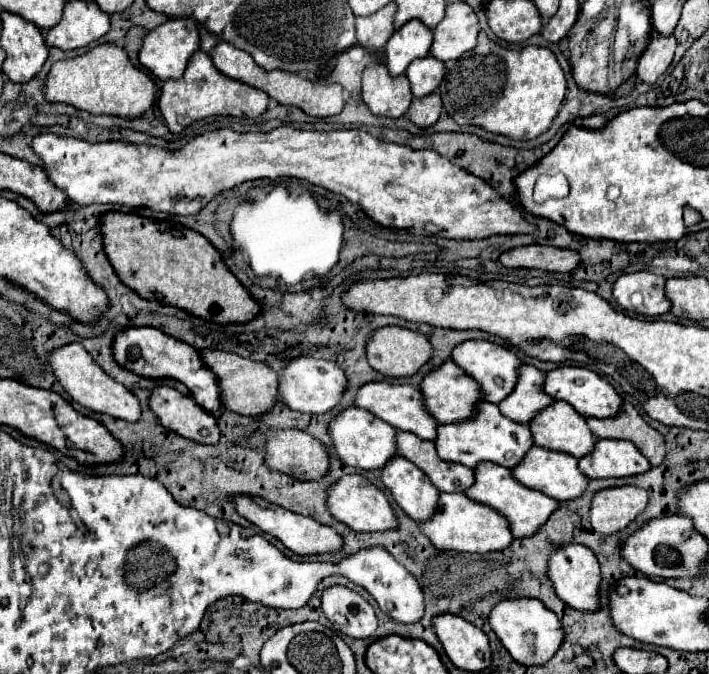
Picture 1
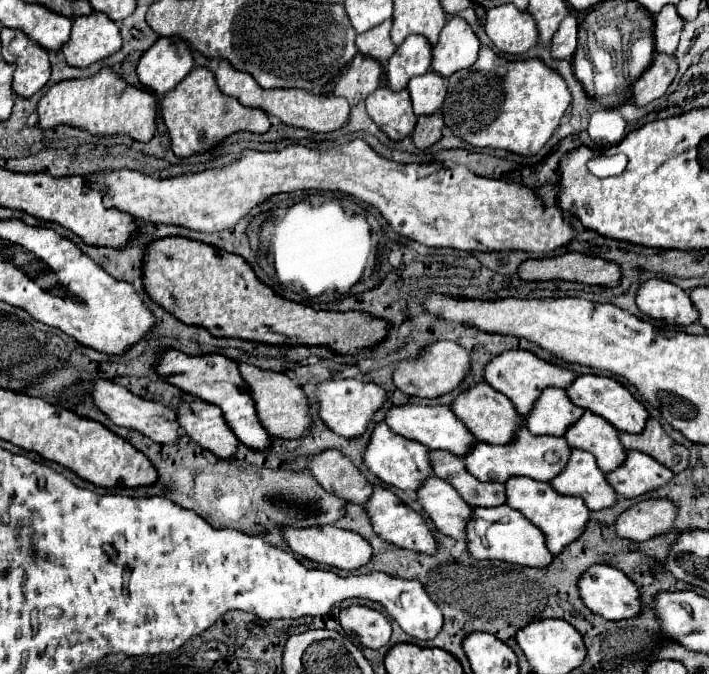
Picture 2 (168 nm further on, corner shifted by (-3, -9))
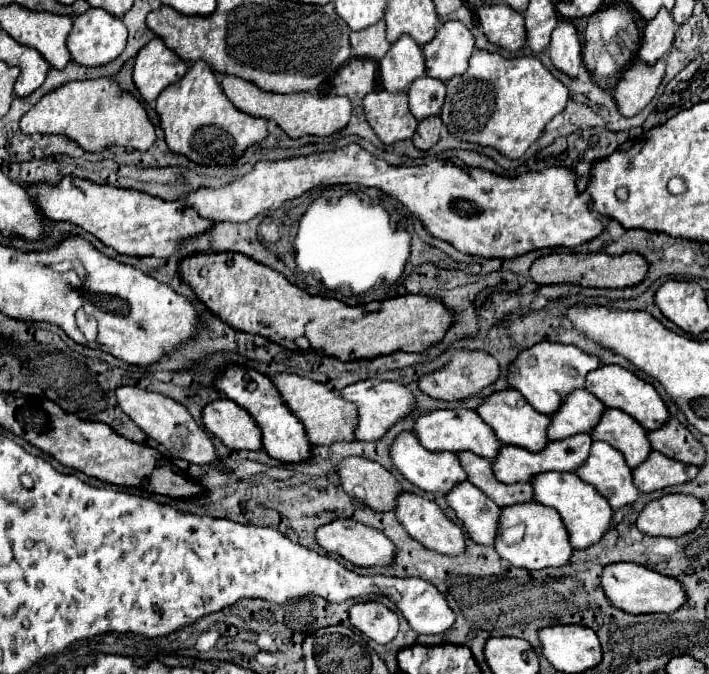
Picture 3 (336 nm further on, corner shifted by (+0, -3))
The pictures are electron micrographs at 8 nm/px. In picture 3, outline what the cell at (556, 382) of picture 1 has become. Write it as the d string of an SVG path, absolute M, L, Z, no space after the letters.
M599 366L597 370L587 374L587 392L593 392L595 398L599 398L607 408L623 410L625 414L633 416L645 430L655 430L663 426L669 418L667 406L661 400L661 396L655 392L655 388L643 380L639 380L633 372L621 368L621 366Z

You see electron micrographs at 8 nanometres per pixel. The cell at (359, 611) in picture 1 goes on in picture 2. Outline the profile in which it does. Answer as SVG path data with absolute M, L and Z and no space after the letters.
M350 606L340 612L340 624L346 634L360 638L360 644L372 650L378 650L388 644L392 636L392 624L388 618L366 606Z

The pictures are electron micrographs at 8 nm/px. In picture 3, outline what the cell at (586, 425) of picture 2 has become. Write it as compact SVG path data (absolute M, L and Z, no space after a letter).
M607 408L603 412L599 424L589 432L589 436L591 440L603 440L613 448L619 448L629 468L641 464L651 452L647 432L637 424L637 420L615 408Z

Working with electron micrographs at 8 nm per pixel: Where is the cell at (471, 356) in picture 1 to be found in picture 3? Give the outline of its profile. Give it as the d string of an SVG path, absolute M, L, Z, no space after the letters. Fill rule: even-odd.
M539 342L531 348L525 348L517 354L517 358L511 362L509 372L507 372L507 382L511 388L519 390L523 394L523 398L537 408L543 414L551 414L559 408L559 404L563 402L563 398L577 388L583 388L585 384L585 376L587 372L599 368L599 360L595 356L589 356L585 352L581 352L575 346L565 346L565 344L557 344L557 342ZM563 366L571 366L573 368L573 376L567 376Z

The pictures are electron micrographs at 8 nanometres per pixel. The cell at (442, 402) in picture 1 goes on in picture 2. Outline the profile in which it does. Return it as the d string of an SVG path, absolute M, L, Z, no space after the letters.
M480 382L474 388L470 388L468 392L460 394L450 408L476 434L476 438L486 444L510 444L510 442L514 442L518 428L526 426L526 416L518 414L514 404L504 394L500 394L498 390L488 386L486 382Z

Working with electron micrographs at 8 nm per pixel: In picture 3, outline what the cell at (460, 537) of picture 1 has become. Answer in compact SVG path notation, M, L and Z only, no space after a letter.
M517 504L517 506L507 506L501 508L501 522L511 522L511 524L525 524L525 536L513 544L513 546L505 546L505 544L495 544L497 554L507 560L513 566L519 568L529 568L529 570L541 570L541 568L549 568L549 566L565 566L569 562L569 556L573 552L571 544L569 544L569 536L567 530L559 518L559 514L553 508L545 508L541 504Z

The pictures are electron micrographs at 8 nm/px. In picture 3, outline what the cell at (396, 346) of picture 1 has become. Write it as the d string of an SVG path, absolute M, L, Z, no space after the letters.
M457 348L451 356L451 360L441 368L435 370L431 374L425 374L417 380L417 386L423 394L431 396L431 398L439 398L439 400L461 400L467 396L473 396L477 392L481 392L485 386L489 386L491 382L495 382L499 376L499 364L493 356L489 356L483 350L465 350L465 348Z

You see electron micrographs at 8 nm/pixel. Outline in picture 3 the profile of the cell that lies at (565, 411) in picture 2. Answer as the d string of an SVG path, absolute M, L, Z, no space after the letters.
M587 390L571 392L563 402L563 408L551 416L551 428L547 428L547 436L551 440L569 438L579 432L589 432L603 414L605 406Z

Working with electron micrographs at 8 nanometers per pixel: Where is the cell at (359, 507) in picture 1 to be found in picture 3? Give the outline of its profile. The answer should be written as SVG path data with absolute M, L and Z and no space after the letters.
M401 492L397 496L395 516L397 516L399 524L407 530L407 534L413 536L417 542L421 542L429 550L435 550L439 554L449 554L449 556L459 556L465 550L465 534L463 534L463 530L453 520L449 520L441 512L441 508L437 504L433 504L427 498L421 498L421 496L409 494L409 492Z

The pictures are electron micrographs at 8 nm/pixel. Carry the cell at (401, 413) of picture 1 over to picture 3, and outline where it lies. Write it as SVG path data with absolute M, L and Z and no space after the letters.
M467 408L425 412L425 414L417 416L417 420L413 424L413 434L429 450L447 450L447 452L469 450L469 452L475 452L477 456L483 456L489 460L495 458L495 454L501 446L501 442L493 434L493 430L483 420L479 420L479 416L475 416L473 410L467 410Z

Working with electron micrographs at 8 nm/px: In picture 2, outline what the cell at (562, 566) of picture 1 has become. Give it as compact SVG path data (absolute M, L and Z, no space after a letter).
M610 564L592 566L578 586L584 604L606 620L624 620L640 614L638 584Z

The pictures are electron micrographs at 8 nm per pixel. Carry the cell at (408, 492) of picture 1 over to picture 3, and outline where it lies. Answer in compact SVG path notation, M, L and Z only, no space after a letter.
M459 482L449 494L445 494L445 502L473 542L485 546L493 544L497 536L499 506L491 498L487 498L471 482Z

